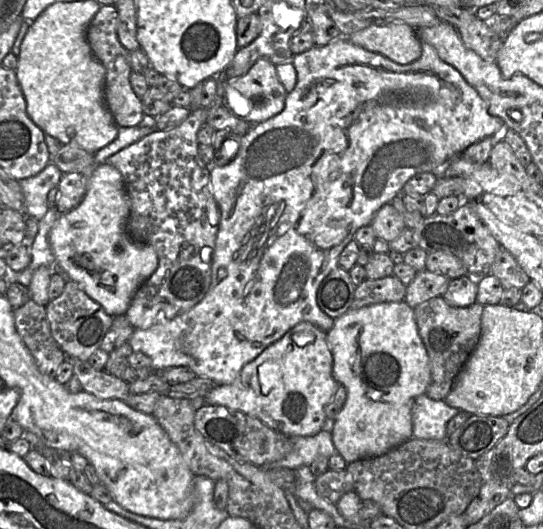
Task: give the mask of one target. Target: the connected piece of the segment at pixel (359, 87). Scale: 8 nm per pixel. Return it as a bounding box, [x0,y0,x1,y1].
[129,37,504,385]

